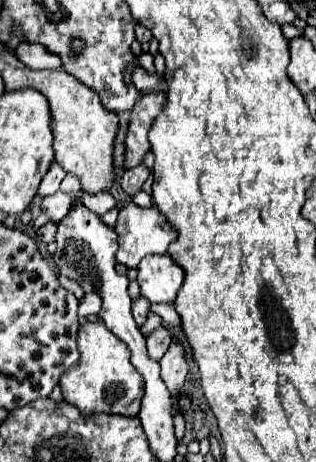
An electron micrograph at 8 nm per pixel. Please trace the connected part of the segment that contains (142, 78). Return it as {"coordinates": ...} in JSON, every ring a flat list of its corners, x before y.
{"coordinates":[[135,67,133,75,131,75,131,83,133,83,133,87,135,87,139,93,147,93,147,91,151,91,159,81,163,81,163,79,157,77,157,75,147,73,147,71,141,69,141,67]]}

